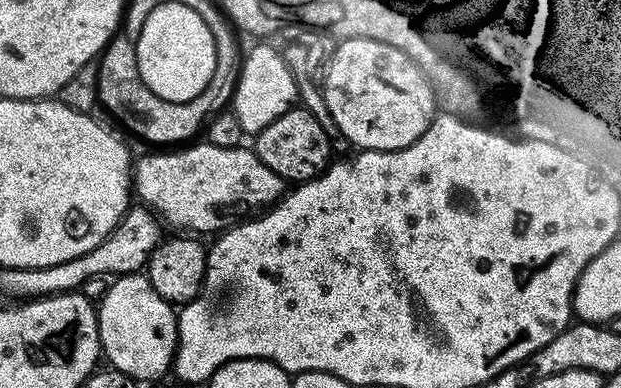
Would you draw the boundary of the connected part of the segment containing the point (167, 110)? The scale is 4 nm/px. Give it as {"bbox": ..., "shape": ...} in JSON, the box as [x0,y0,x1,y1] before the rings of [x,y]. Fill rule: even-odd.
{"bbox":[97,33,241,144],"shape":[[[124,33],[114,34],[97,63],[97,97],[100,106],[105,106],[127,130],[134,131],[139,138],[146,139],[149,143],[188,144],[194,138],[192,135],[200,127],[202,130],[206,126],[210,116],[230,106],[239,80],[241,75],[233,75],[233,55],[217,57],[215,73],[211,73],[211,81],[207,81],[203,93],[191,97],[191,101],[167,101],[151,93],[151,89],[143,81],[137,68],[134,40]]]}

